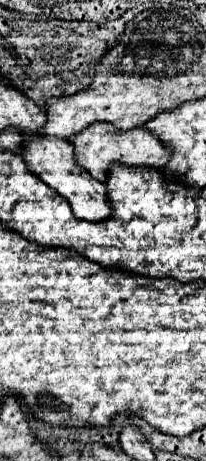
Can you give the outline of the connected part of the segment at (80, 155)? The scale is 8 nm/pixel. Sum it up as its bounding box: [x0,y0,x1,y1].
[70,123,170,183]

